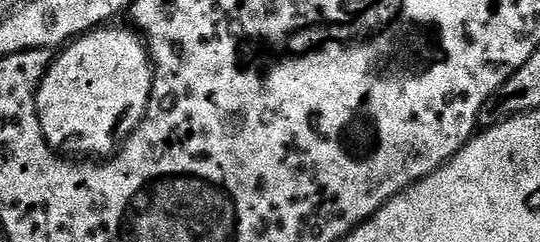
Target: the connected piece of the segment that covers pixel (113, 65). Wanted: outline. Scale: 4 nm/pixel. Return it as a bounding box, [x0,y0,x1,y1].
[37,26,153,158]

